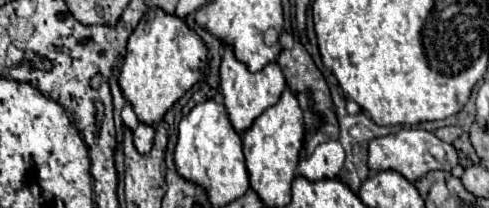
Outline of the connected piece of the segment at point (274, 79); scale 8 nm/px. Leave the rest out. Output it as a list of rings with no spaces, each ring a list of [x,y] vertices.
[[[225,47],[225,55],[219,67],[219,77],[221,77],[221,95],[223,95],[227,117],[239,135],[243,135],[265,109],[275,105],[281,93],[285,91],[285,77],[277,63],[269,63],[261,71],[249,73],[245,65],[235,59],[235,55],[231,53],[231,47]]]

